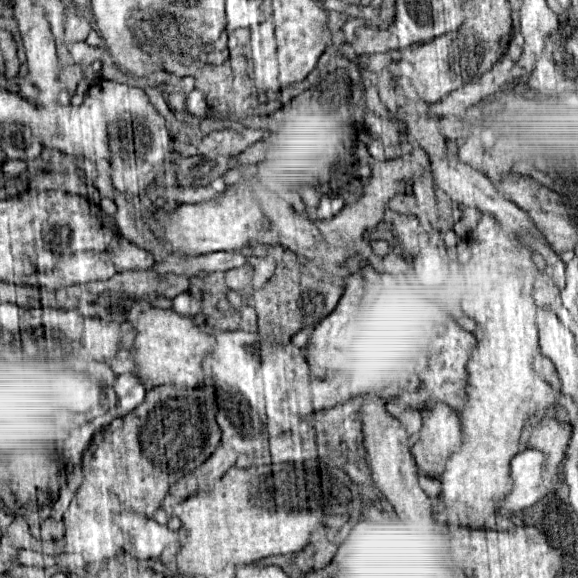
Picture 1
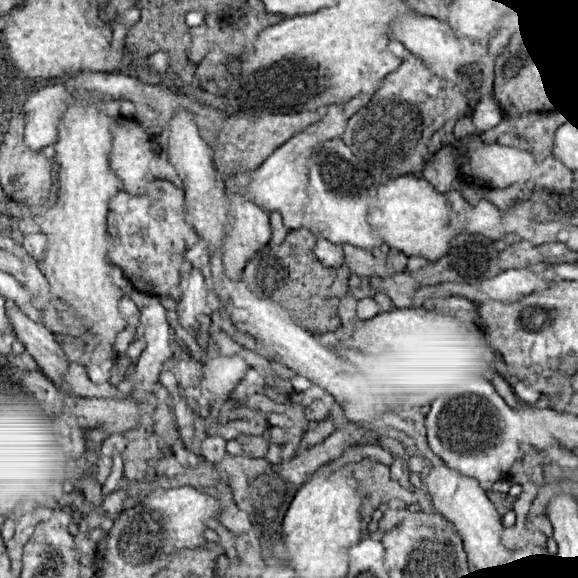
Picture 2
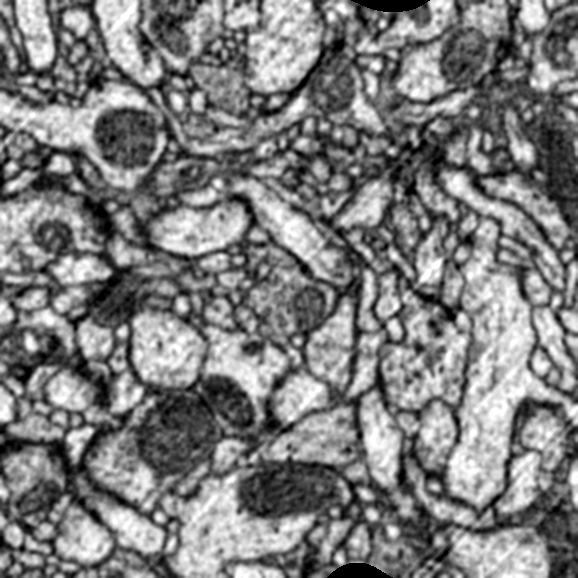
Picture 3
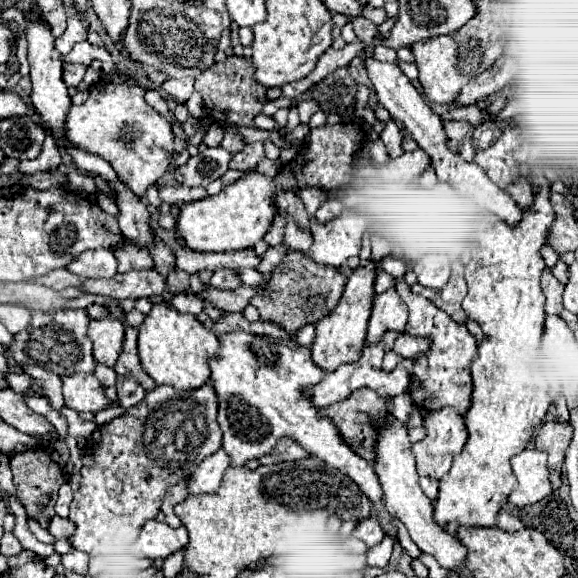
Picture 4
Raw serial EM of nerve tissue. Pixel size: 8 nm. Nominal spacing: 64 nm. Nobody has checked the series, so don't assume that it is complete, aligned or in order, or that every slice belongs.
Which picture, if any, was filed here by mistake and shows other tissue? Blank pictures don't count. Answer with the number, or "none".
none

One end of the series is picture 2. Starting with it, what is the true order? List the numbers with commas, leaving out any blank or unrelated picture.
2, 3, 1, 4

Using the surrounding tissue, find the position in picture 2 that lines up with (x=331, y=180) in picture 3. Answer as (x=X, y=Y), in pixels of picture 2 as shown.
(x=258, y=402)

